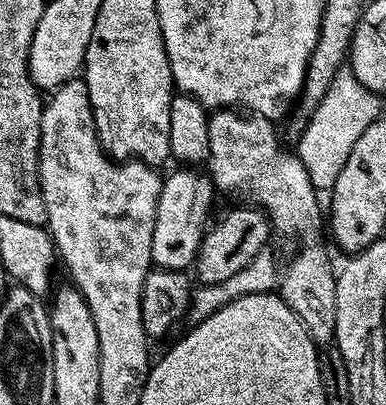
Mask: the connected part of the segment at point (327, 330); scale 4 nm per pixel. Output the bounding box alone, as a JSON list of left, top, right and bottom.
[279,247,335,345]

